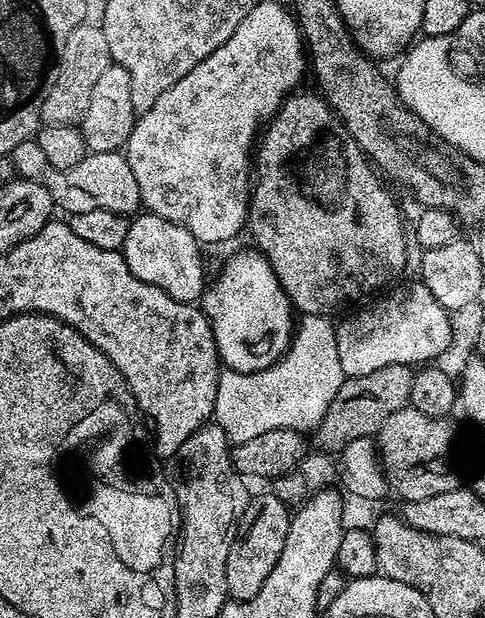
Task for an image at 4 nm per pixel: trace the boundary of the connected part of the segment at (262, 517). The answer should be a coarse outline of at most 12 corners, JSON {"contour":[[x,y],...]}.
{"contour":[[255,493],[228,548],[228,595],[247,602],[268,580],[292,517]]}

